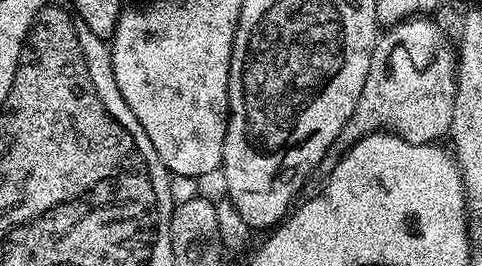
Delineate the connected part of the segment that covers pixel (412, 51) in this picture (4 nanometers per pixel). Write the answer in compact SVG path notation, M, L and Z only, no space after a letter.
M427 16L409 17L385 28L372 52L370 75L366 75L354 115L346 119L346 127L342 127L336 142L326 155L322 155L318 167L314 167L300 188L300 197L309 201L318 196L330 179L338 158L367 133L387 131L415 145L430 145L447 138L450 119L454 115L457 62L458 53L453 42L444 37L435 20Z

